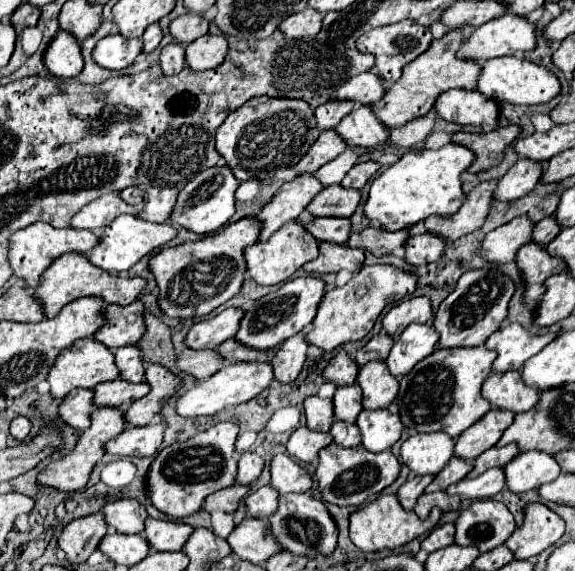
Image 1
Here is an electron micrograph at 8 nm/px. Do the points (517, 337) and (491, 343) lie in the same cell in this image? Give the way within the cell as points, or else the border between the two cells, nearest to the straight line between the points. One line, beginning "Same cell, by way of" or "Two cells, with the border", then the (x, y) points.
Same cell, by way of (512, 334)

